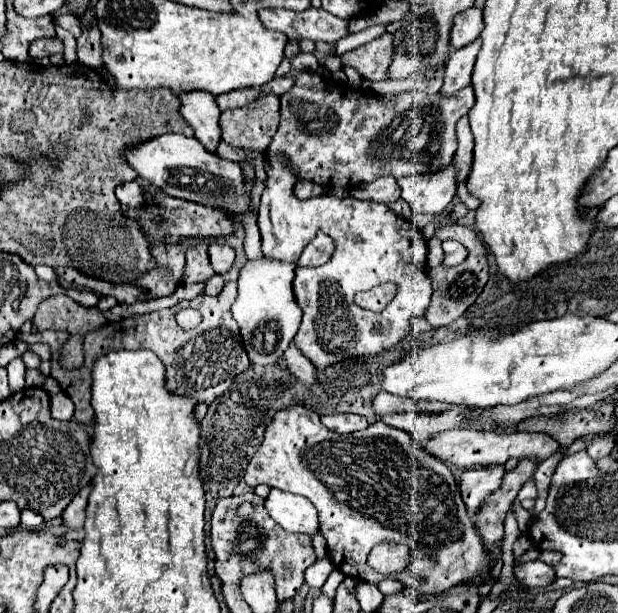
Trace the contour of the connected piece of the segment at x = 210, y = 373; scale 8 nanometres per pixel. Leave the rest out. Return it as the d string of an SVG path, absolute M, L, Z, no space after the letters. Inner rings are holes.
M226 283L216 297L198 295L190 301L180 301L178 305L146 315L134 315L116 323L108 323L96 331L86 333L84 337L84 365L78 371L64 371L58 363L56 353L60 351L60 345L68 339L68 333L64 331L38 331L38 333L18 333L16 339L24 343L46 343L50 347L50 365L52 365L52 377L58 381L62 391L72 399L76 411L74 419L82 425L92 425L94 413L90 407L90 369L92 363L100 357L100 353L116 351L116 349L152 349L166 365L168 371L168 389L186 397L196 397L198 401L206 401L208 405L220 397L234 381L236 375L248 369L250 359L244 353L244 343L240 337L240 329L236 321L230 315L230 307L236 299L236 283ZM192 307L200 311L202 323L196 329L180 329L176 323L176 313L180 309Z

